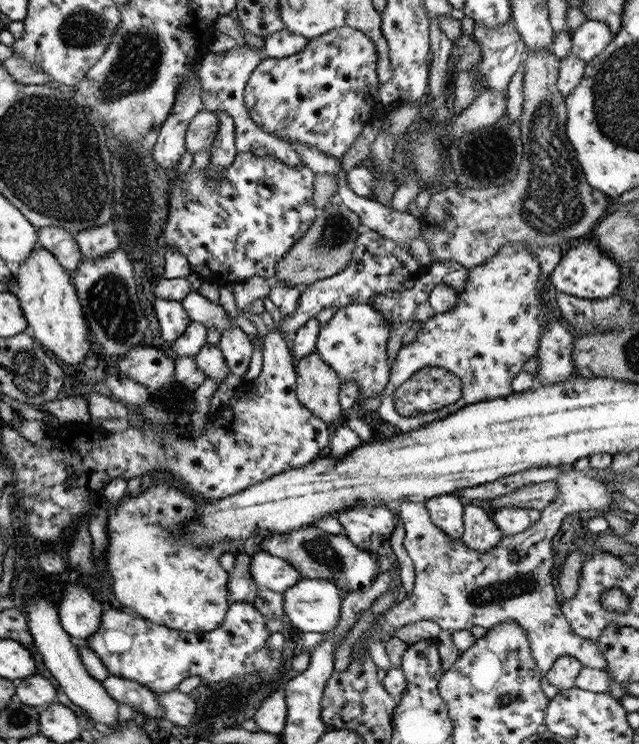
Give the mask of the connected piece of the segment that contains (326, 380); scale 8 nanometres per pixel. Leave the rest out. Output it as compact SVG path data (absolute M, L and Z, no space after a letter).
M317 350L295 360L296 390L294 391L303 408L326 424L339 418L341 406L338 393L341 382L334 370L325 364Z

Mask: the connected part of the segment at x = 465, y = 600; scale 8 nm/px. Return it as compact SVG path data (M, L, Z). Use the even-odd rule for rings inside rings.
M571 464L557 467L561 474L553 480L557 485L555 500L541 510L534 524L517 534L502 536L497 545L487 551L475 551L467 547L461 538L445 535L431 523L422 502L399 502L398 518L405 533L402 545L411 558L414 583L408 598L394 602L379 614L379 632L389 638L401 626L417 620L431 620L439 628L450 631L469 630L472 626L491 630L501 622L515 622L525 630L529 652L541 675L563 655L576 658L583 667L607 669L596 642L577 636L560 611L560 596L555 582L559 559L556 558L558 553L551 549L551 538L557 534L567 514L609 511L613 502L612 491L603 482L579 474Z

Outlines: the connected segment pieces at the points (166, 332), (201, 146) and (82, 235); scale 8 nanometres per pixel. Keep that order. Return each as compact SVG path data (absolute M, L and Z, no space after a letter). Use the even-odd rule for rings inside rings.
M155 296L152 307L159 322L160 338L171 345L185 332L191 321L179 301L162 300Z
M201 110L191 118L186 128L185 150L193 156L201 150L208 149L217 132L217 115L209 110Z
M111 222L99 224L89 230L81 230L73 236L80 256L89 261L98 260L118 250L118 239Z

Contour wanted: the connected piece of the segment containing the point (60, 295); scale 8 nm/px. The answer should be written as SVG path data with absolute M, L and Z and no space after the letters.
M39 246L23 265L13 269L18 276L18 284L13 293L27 322L28 331L36 342L50 350L59 362L75 369L75 366L81 364L83 358L89 354L92 338L76 291L66 271L48 251L42 250Z

